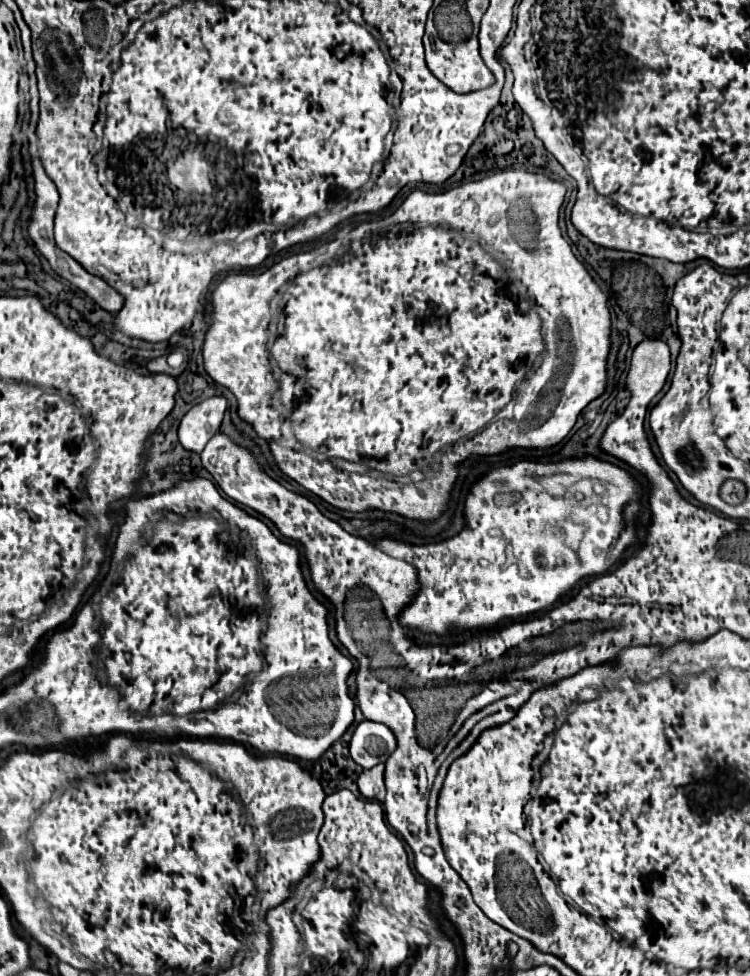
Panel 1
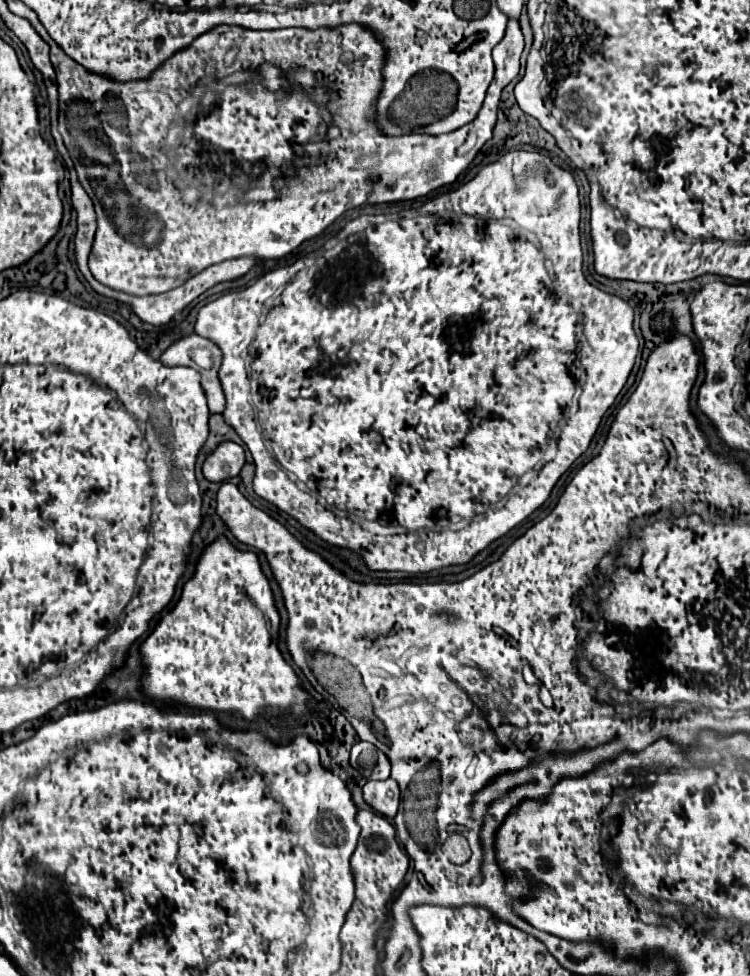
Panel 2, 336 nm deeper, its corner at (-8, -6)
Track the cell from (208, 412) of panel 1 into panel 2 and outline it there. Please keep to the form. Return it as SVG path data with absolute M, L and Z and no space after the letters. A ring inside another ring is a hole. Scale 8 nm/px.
M222 442L212 452L212 456L208 456L208 460L202 466L202 472L206 480L220 484L230 478L236 478L244 464L246 464L244 450L234 442Z

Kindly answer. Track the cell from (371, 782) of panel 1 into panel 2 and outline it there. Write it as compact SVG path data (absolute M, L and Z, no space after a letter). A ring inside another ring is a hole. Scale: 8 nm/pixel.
M388 778L388 780L368 780L364 786L364 800L382 816L394 818L398 812L398 802L400 802L400 790L398 784Z

